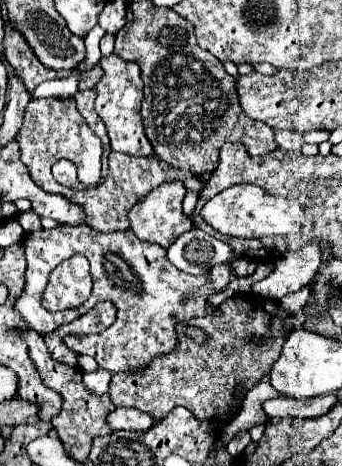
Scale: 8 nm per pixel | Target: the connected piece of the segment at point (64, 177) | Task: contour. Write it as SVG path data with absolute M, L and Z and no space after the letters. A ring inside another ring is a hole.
M59 161L53 165L53 177L65 185L65 187L71 187L71 189L85 189L85 185L81 185L77 181L77 175L73 175L73 165L69 161Z

